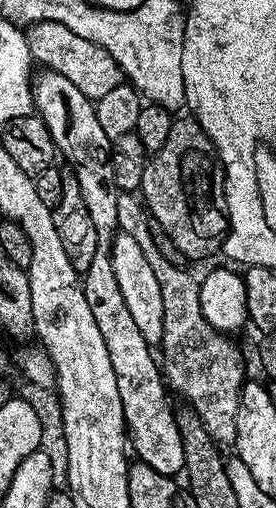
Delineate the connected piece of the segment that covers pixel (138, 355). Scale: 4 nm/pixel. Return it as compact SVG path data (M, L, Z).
M43 69L36 72L33 77L34 85L34 108L38 116L42 117L45 127L49 127L49 135L53 135L53 143L60 154L67 156L70 172L77 175L77 183L81 183L81 196L85 198L85 207L89 207L89 219L97 227L97 239L99 240L99 253L93 255L93 263L89 263L89 271L82 274L81 280L85 299L89 299L89 311L93 311L93 319L97 319L97 327L101 327L101 335L105 339L105 347L109 347L109 359L113 359L113 371L117 375L117 387L121 391L121 403L123 404L123 414L127 420L127 435L130 448L133 450L140 462L153 471L157 471L166 477L175 477L183 473L185 463L185 450L181 447L181 431L177 431L175 422L176 410L171 409L167 402L168 386L161 372L160 362L153 354L152 346L145 343L141 336L141 330L133 324L133 318L129 315L129 307L125 307L125 298L121 296L121 287L117 287L117 275L113 273L113 263L111 262L111 239L117 229L117 199L119 198L119 188L113 179L113 163L111 162L111 143L112 138L105 135L101 128L101 123L97 123L95 106L92 101L65 75L57 75L51 69Z

